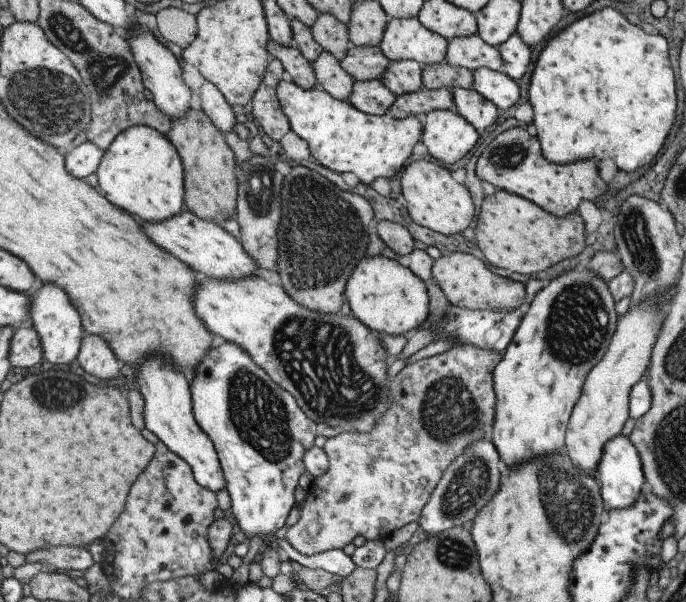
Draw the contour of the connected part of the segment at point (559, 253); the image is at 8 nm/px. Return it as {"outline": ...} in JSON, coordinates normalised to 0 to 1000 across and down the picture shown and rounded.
{"outline":[[[729,314],[720,322],[706,327],[692,390],[697,412],[706,420],[714,439],[735,445],[735,449],[758,452],[758,455],[781,455],[787,449],[796,449],[796,445],[808,442],[810,435],[819,435],[821,430],[831,430],[845,422],[854,409],[853,372],[841,349],[825,359],[812,360],[762,326]]]}

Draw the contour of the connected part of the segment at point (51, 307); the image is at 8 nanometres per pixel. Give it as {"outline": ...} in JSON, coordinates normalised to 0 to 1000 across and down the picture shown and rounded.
{"outline":[[[61,472],[50,488],[42,490],[42,505],[42,523],[58,560],[63,591],[76,605],[99,605],[93,606],[98,611],[106,598],[112,596],[122,558],[111,512],[102,505],[93,482],[79,472]]]}

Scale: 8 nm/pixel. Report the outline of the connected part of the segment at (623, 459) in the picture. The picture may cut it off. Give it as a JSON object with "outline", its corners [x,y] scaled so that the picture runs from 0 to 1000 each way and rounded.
{"outline":[[[904,719],[880,739],[873,772],[867,781],[867,791],[875,797],[875,821],[882,831],[883,852],[889,846],[913,844],[927,834],[933,816],[942,811],[942,802],[936,766],[920,726]]]}

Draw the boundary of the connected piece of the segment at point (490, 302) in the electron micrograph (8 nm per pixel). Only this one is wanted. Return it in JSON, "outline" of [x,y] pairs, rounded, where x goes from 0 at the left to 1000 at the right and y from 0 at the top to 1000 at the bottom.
{"outline":[[[662,417],[644,424],[634,432],[628,457],[628,463],[643,478],[659,507],[713,517],[751,517],[768,508],[767,477],[761,470],[722,455],[708,444],[704,432],[687,420]]]}

